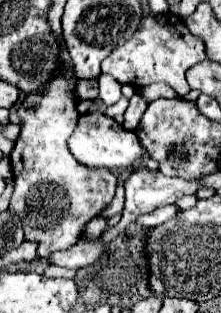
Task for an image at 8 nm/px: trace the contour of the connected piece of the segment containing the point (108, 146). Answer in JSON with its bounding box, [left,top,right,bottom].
[68,112,144,172]

